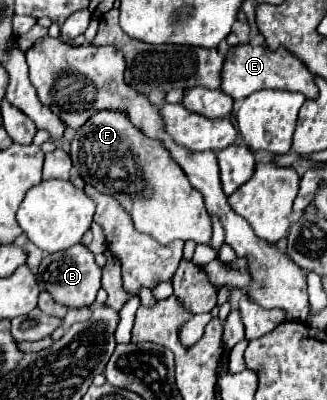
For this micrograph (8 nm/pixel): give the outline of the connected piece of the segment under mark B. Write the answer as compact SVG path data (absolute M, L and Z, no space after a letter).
M74 244L72 248L66 248L64 252L46 254L42 258L40 270L38 270L38 282L44 290L52 294L52 298L66 306L88 306L94 302L96 292L100 290L100 266L94 262L94 254L84 244Z

